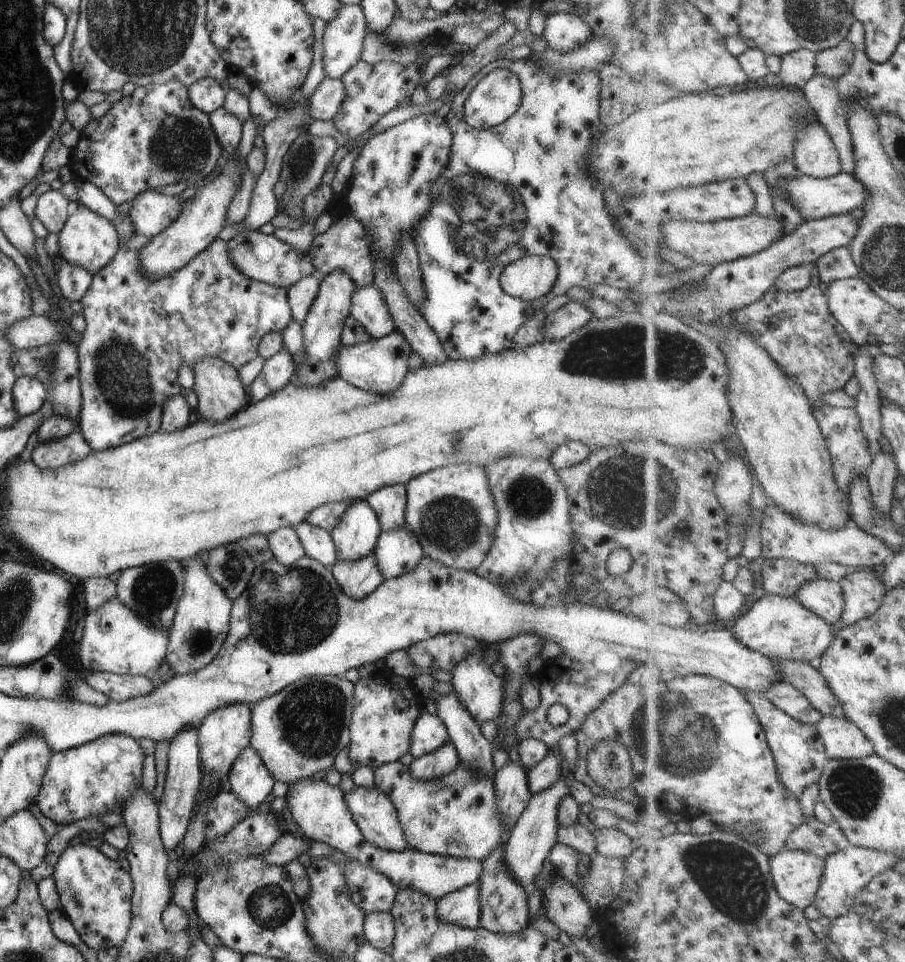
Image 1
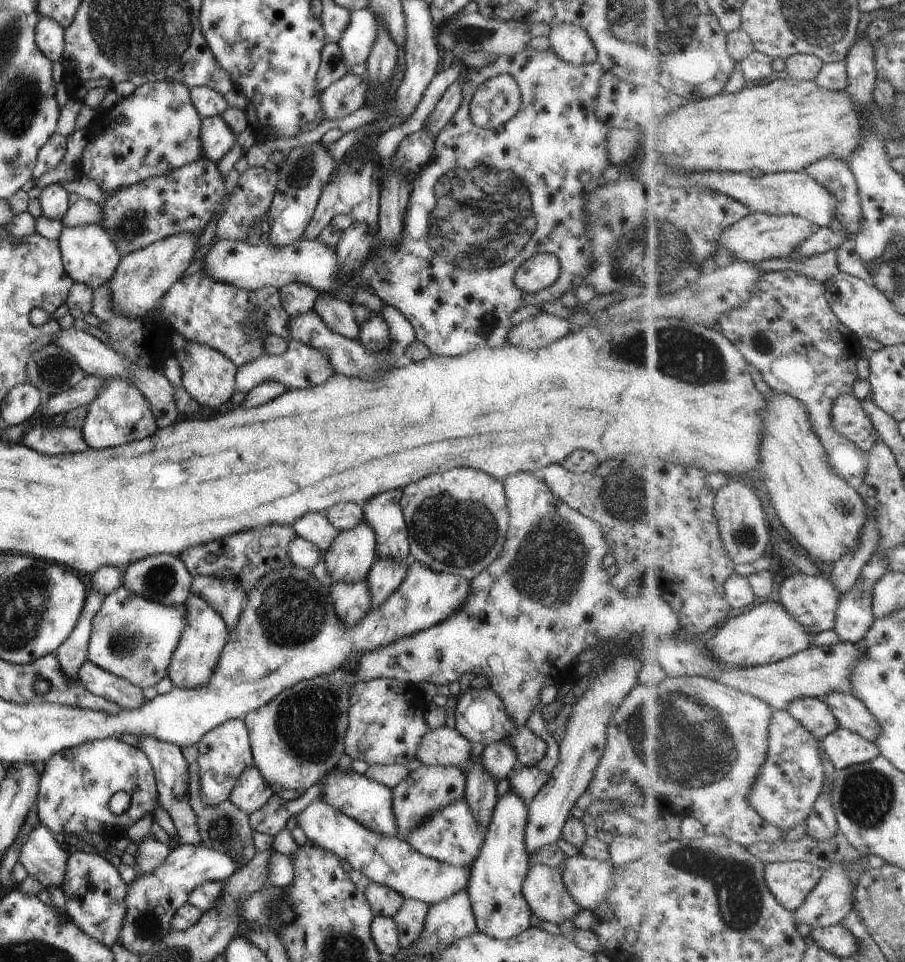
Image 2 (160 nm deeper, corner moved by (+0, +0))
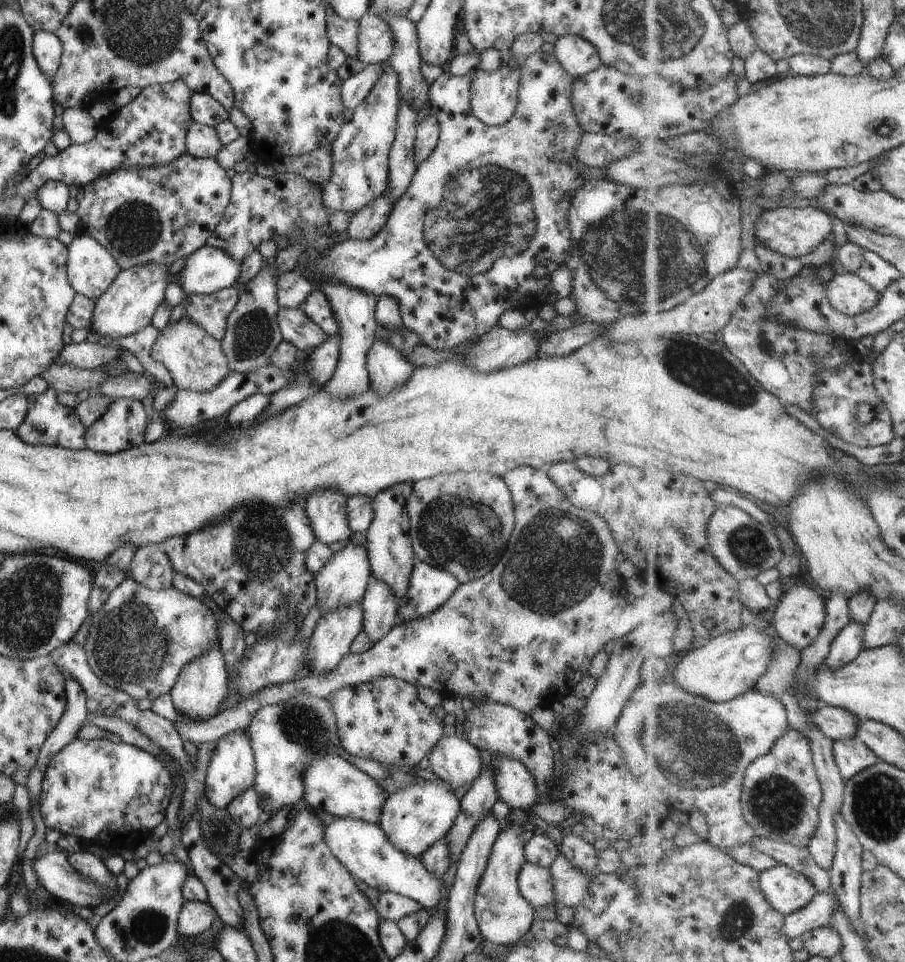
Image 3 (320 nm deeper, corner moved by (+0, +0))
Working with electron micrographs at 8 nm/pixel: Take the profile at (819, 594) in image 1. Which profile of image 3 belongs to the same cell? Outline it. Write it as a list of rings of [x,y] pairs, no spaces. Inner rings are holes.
[[[788,582],[788,589],[781,602],[778,602],[774,610],[774,617],[771,624],[774,632],[781,637],[786,643],[795,647],[801,654],[808,646],[811,646],[816,638],[824,630],[826,623],[827,600],[821,598],[813,588],[808,588],[803,584],[799,586],[799,582]]]

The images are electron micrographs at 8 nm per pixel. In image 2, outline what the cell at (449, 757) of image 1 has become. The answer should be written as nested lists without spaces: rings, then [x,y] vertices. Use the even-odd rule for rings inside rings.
[[[423,765],[409,774],[391,789],[392,809],[396,824],[396,836],[404,839],[433,813],[464,798],[464,776],[462,768],[441,765]]]

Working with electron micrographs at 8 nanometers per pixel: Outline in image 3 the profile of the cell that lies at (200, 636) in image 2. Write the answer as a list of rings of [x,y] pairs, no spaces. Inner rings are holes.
[[[219,644],[207,650],[205,654],[191,658],[179,670],[175,684],[171,686],[170,696],[173,707],[178,715],[185,716],[193,721],[207,721],[219,710],[219,704],[225,700],[227,690],[227,675],[225,662],[221,656]]]

